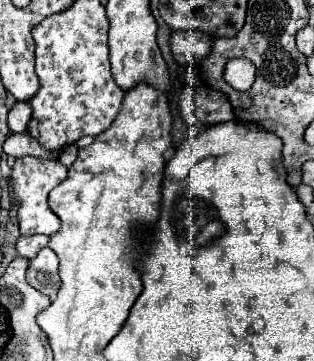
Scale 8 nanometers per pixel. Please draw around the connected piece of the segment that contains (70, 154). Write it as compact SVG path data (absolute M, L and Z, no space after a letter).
M74 144L65 147L58 160L64 166L70 167L78 156L78 150L79 148L77 148Z

